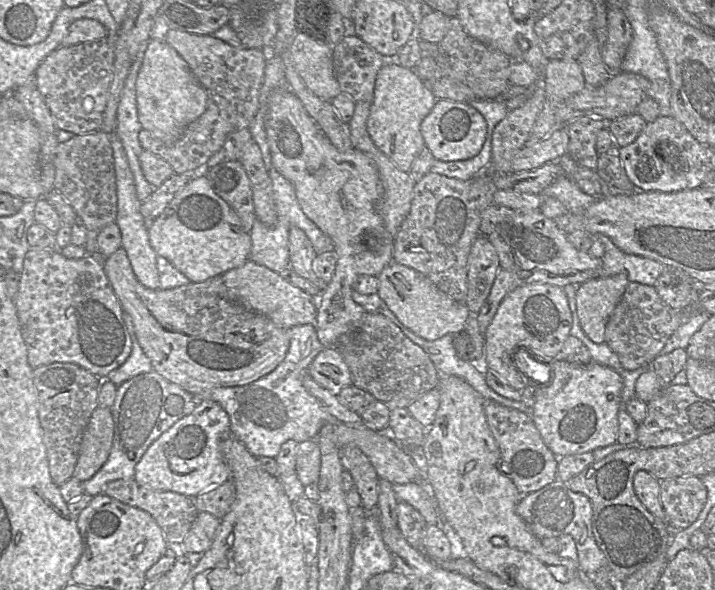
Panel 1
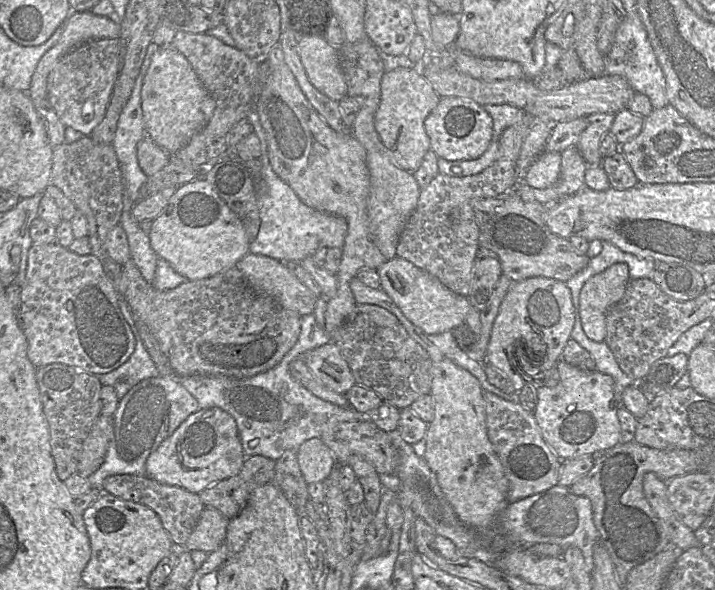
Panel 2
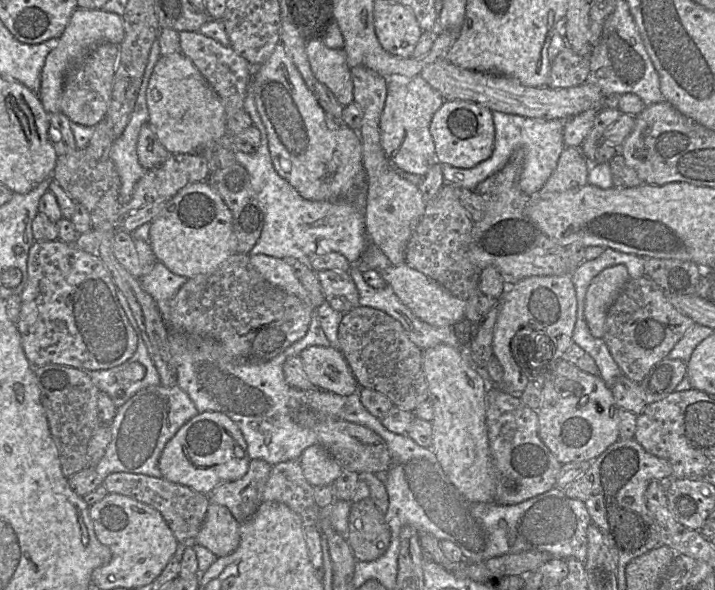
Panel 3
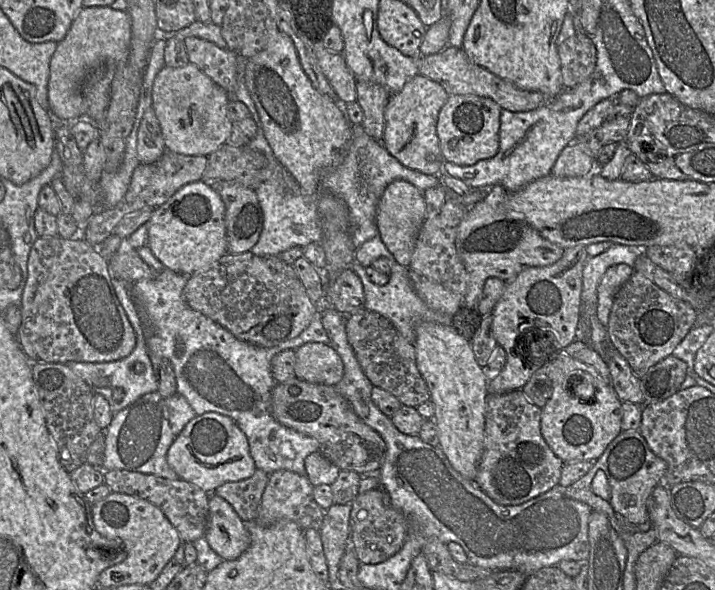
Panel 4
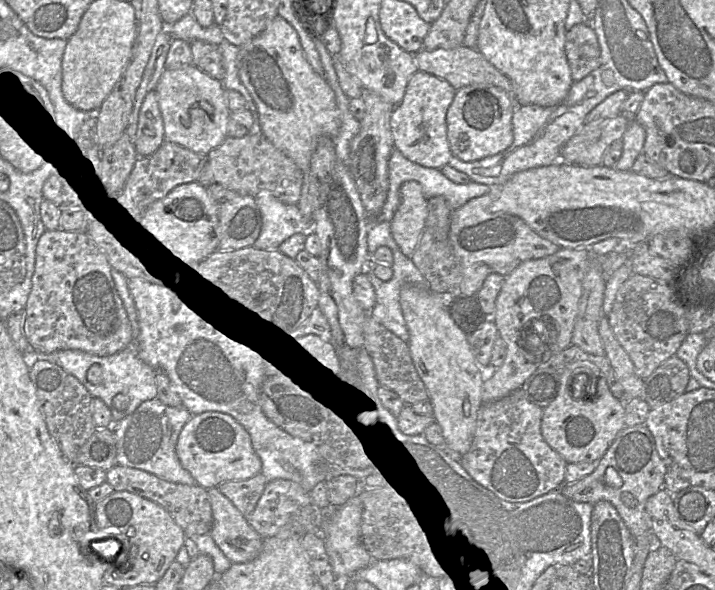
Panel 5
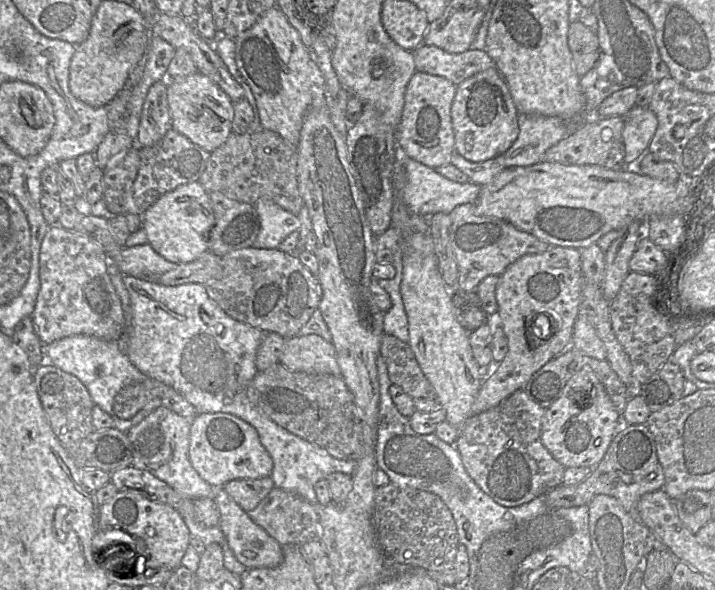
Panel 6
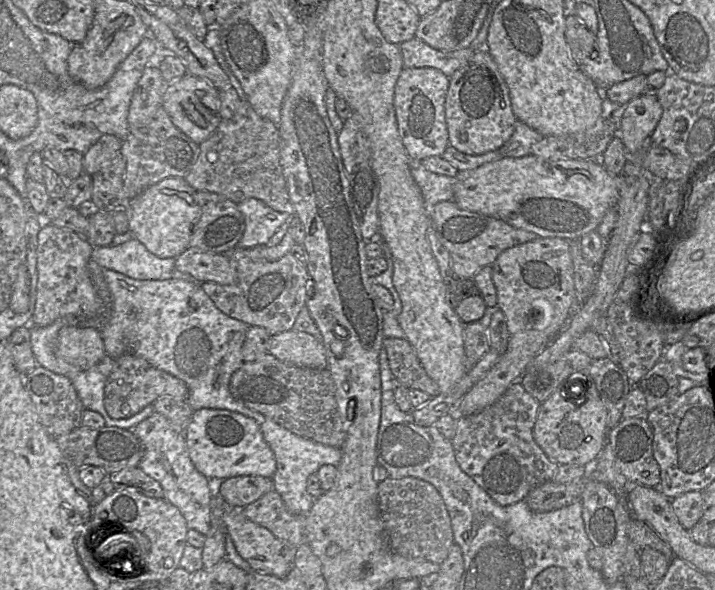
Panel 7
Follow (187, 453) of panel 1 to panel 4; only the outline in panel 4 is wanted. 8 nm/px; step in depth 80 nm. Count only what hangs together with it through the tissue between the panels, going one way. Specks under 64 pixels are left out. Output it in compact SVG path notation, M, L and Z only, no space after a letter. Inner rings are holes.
M206 412L190 420L169 447L166 459L179 479L196 485L208 494L212 494L216 488L227 482L251 477L257 469L246 435L230 417L217 412Z

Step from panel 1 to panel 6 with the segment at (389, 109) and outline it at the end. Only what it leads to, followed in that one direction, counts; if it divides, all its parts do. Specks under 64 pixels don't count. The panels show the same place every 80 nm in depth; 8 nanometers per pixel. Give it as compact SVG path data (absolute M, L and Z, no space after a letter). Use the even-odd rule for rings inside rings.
M415 71L405 91L404 107L396 131L396 142L405 156L430 168L447 165L455 152L451 105L457 86L448 79Z

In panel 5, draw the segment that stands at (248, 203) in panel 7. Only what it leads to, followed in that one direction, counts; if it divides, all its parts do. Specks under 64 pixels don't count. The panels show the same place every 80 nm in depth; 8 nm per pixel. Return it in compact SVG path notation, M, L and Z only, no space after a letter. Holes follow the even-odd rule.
M267 190L259 192L255 199L262 217L260 234L253 244L255 249L277 250L294 234L313 233L312 221L302 216L298 206L282 203Z

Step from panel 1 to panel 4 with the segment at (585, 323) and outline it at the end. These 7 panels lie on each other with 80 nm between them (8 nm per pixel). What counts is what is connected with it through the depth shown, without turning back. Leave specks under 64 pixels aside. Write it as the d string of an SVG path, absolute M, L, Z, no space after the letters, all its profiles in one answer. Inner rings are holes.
M621 263L609 267L601 278L597 287L596 316L605 327L608 324L615 295L634 271L633 267Z

